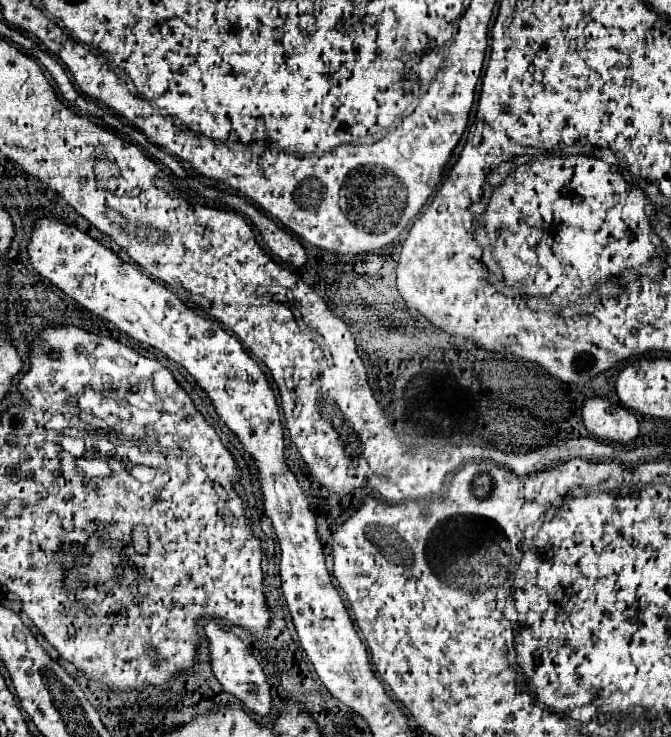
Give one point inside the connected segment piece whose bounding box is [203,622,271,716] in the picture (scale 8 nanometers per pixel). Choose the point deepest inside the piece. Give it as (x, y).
(239, 673)

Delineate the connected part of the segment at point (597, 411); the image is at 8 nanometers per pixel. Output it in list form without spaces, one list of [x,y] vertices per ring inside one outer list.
[[[599,396],[587,398],[583,402],[581,416],[587,430],[595,438],[605,442],[631,442],[639,434],[639,424],[635,414]]]

